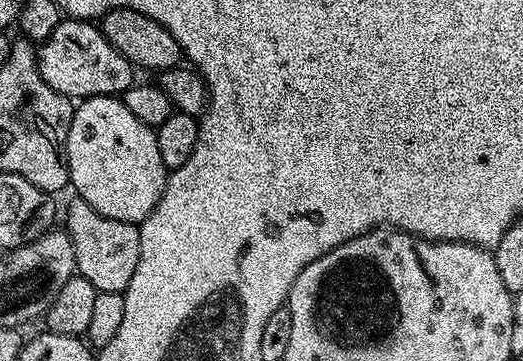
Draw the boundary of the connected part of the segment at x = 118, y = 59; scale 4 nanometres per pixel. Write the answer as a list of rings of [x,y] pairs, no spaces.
[[[79,18],[61,19],[60,25],[39,45],[42,78],[58,94],[69,98],[120,96],[134,83],[134,66],[100,33],[95,23]]]

